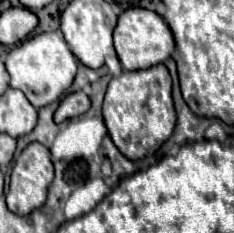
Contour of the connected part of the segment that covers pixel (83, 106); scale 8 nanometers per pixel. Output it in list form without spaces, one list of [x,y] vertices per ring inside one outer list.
[[[83,91],[69,93],[59,103],[59,109],[55,111],[55,123],[63,123],[65,119],[73,119],[73,117],[79,117],[79,115],[87,113],[89,105],[91,105],[91,101],[89,101],[89,97]]]

